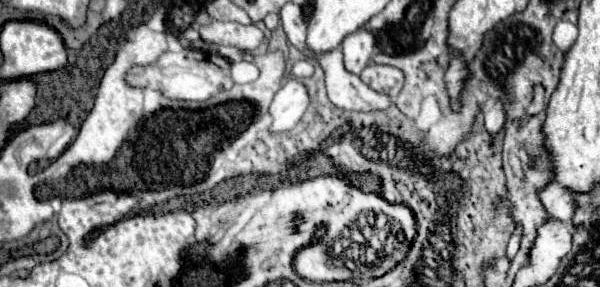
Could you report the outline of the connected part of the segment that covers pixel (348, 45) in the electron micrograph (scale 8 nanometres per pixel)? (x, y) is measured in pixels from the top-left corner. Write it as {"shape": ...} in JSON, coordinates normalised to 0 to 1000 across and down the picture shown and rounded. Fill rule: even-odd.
{"shape":[[[597,105],[577,125],[577,139],[570,146],[577,244],[587,258],[600,258],[613,230],[617,195],[623,188],[623,153],[627,153],[623,118],[610,105]]]}

